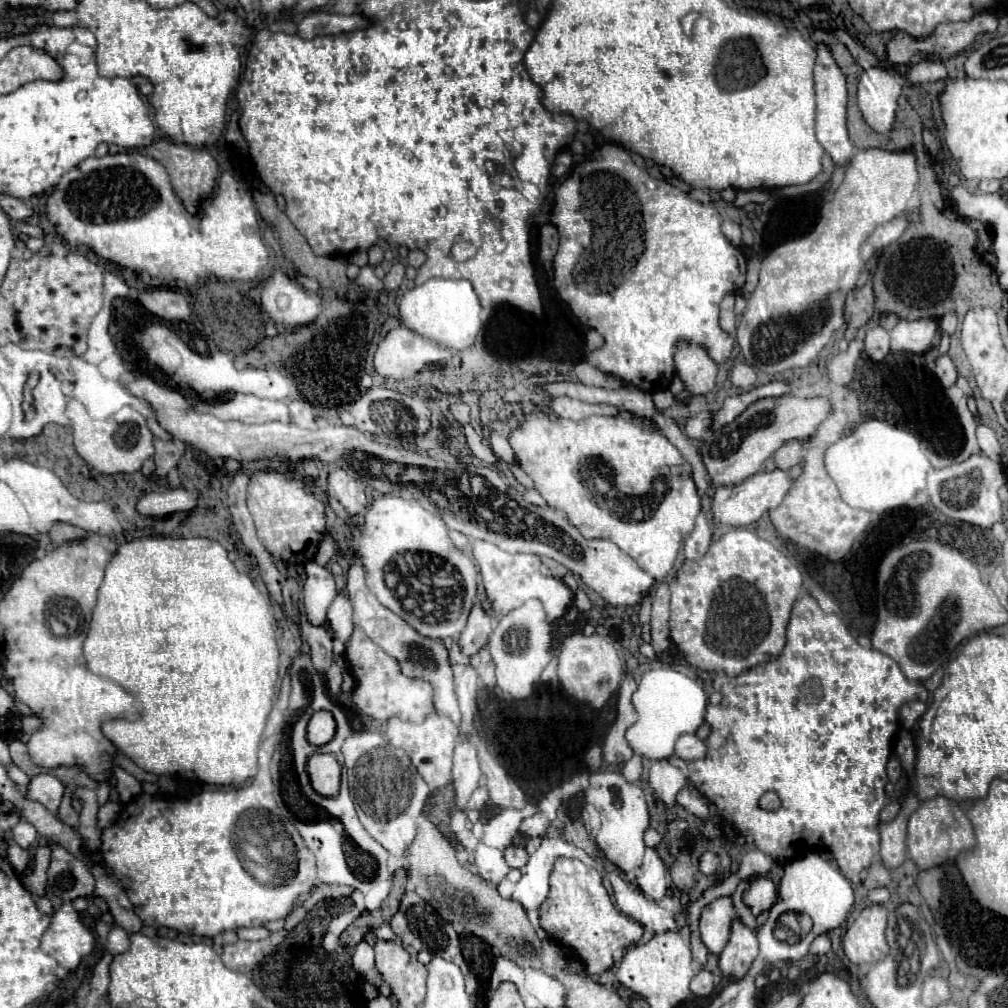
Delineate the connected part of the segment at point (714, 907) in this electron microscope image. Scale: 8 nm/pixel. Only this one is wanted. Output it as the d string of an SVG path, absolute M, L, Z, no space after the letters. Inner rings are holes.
M729 896L717 898L715 902L707 904L701 912L701 940L713 954L721 954L725 944L729 942L729 932L733 920L737 920L737 912L733 900Z

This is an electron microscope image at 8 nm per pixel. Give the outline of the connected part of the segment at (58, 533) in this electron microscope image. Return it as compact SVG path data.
M55 524L51 530L49 530L49 538L53 540L53 544L61 546L65 542L71 542L71 540L79 540L83 538L87 532L77 528L77 526L71 526L71 524Z

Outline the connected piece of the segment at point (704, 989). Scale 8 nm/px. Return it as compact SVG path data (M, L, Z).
M701 970L693 980L691 980L691 992L695 996L709 996L713 992L713 974L707 970Z

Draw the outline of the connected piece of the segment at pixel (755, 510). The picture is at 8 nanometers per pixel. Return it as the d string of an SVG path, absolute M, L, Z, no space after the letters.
M775 468L773 472L759 472L751 478L747 478L745 482L741 482L741 486L739 484L737 486L721 486L715 490L715 496L713 496L713 504L711 504L713 516L721 524L749 526L749 524L757 522L763 516L763 512L777 508L791 486L793 486L793 480L789 478L789 474L785 470L779 470L779 468Z

